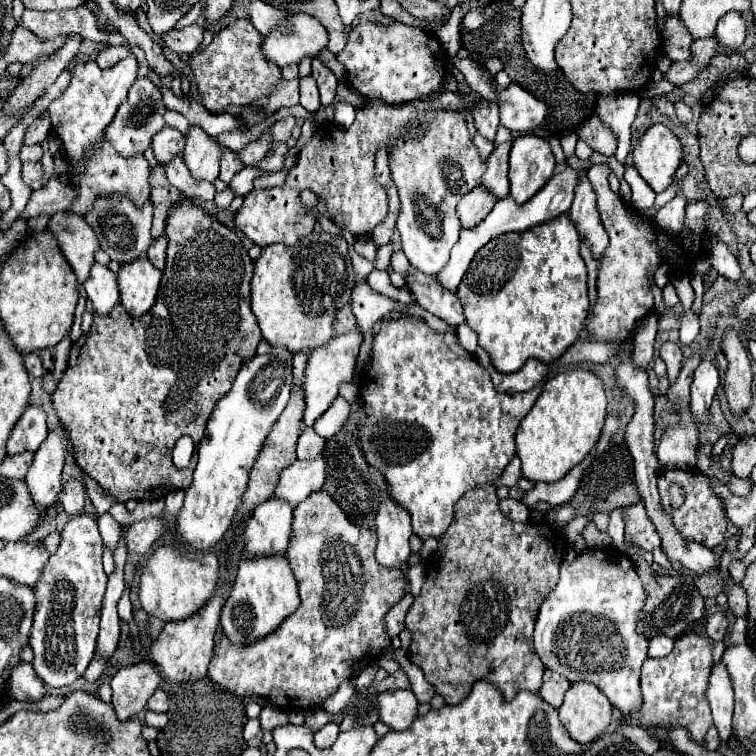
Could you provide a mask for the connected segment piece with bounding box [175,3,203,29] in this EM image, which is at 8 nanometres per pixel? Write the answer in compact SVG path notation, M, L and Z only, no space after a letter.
M201 3L194 5L194 7L192 7L192 9L184 17L182 17L182 19L178 21L178 23L175 25L176 29L181 29L186 25L189 26L194 23L197 23L201 18L202 13L203 8Z

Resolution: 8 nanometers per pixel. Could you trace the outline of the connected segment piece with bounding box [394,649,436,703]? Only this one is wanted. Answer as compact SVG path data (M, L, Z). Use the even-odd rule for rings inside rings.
M396 649L394 651L394 659L400 663L400 667L408 673L408 679L410 679L410 685L412 685L412 693L416 695L418 703L430 703L430 699L434 697L434 687L424 679L424 673L412 665L406 657L406 651L404 649Z

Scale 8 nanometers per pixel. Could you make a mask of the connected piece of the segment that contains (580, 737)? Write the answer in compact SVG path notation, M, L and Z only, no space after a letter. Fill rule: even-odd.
M588 681L572 683L558 713L570 737L580 745L596 741L612 721L612 705L608 697Z

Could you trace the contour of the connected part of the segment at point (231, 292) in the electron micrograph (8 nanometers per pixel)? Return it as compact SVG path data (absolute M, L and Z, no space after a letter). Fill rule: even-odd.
M180 201L172 207L166 237L166 269L156 305L138 319L130 317L122 305L116 305L108 317L94 315L92 329L72 345L68 367L52 395L58 421L70 437L76 463L118 503L154 499L176 489L188 489L196 455L190 467L176 469L172 463L174 443L182 435L190 435L196 445L200 443L216 401L230 391L242 363L256 355L256 347L262 341L250 309L252 259L240 237L190 201ZM196 409L200 409L198 417L194 417Z

